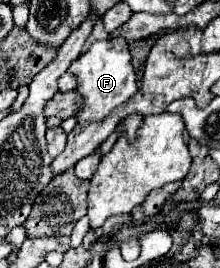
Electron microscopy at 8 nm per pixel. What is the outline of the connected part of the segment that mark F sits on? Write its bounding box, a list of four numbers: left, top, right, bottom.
[69,36,137,122]

